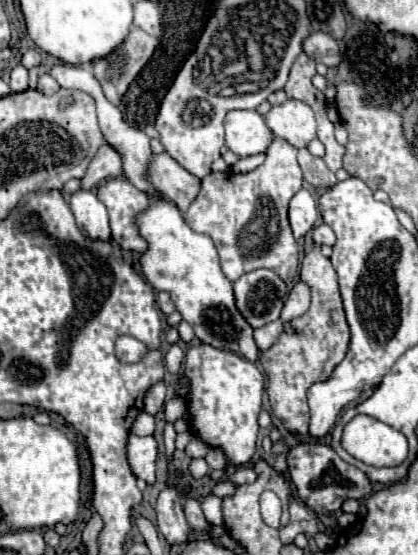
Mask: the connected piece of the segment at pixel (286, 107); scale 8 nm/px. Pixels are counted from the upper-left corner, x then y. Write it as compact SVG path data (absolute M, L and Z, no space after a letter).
M286 100L280 106L272 106L266 114L266 126L276 138L284 138L296 148L304 148L316 138L314 112L300 100Z

